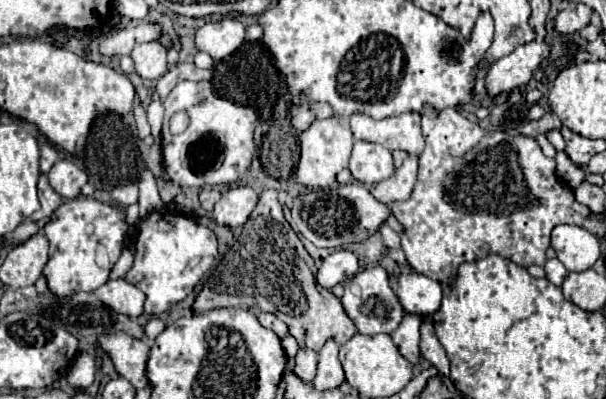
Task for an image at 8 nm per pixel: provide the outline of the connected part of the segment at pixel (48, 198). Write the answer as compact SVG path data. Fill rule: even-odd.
M42 174L40 180L38 180L38 198L40 198L40 204L42 204L42 206L40 206L38 212L34 212L34 214L30 216L34 222L52 216L54 210L62 204L62 196L52 190L52 186L48 184L48 178L46 178L44 174Z

